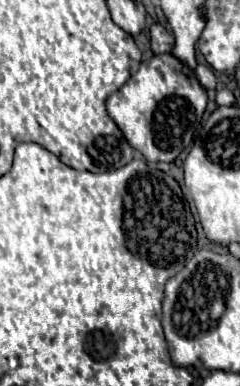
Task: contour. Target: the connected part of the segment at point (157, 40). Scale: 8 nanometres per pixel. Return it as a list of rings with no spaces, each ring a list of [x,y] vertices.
[[[153,24],[151,28],[151,50],[155,54],[169,54],[173,52],[175,38],[169,30],[165,30],[161,24]]]

